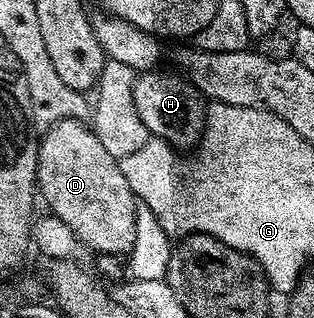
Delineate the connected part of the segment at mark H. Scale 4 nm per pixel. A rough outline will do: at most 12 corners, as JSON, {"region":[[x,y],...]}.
{"region":[[178,70],[144,71],[133,101],[152,136],[194,148],[208,104]]}

